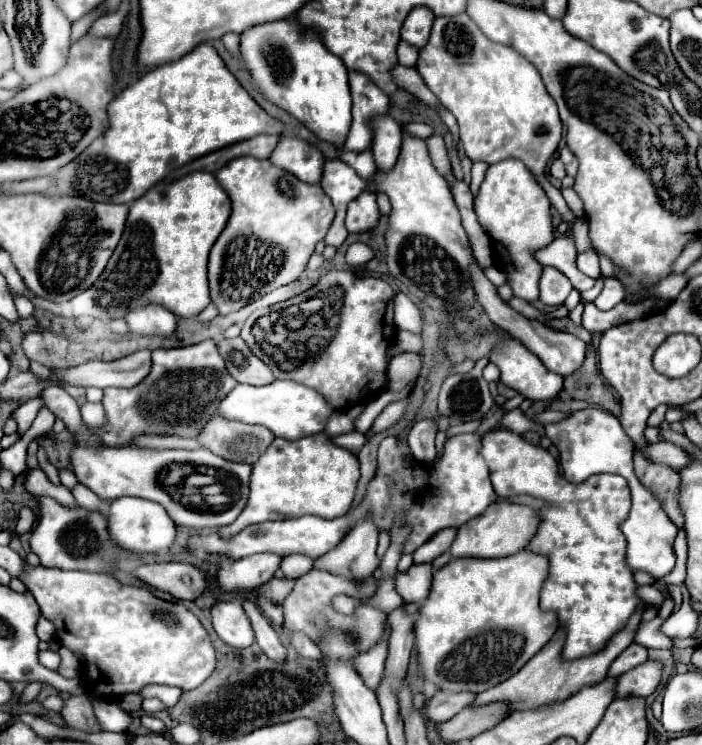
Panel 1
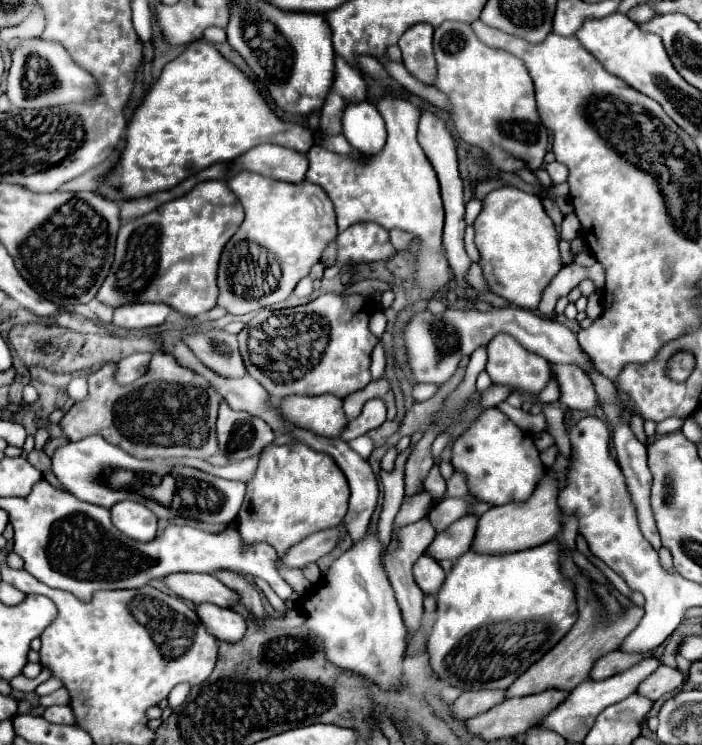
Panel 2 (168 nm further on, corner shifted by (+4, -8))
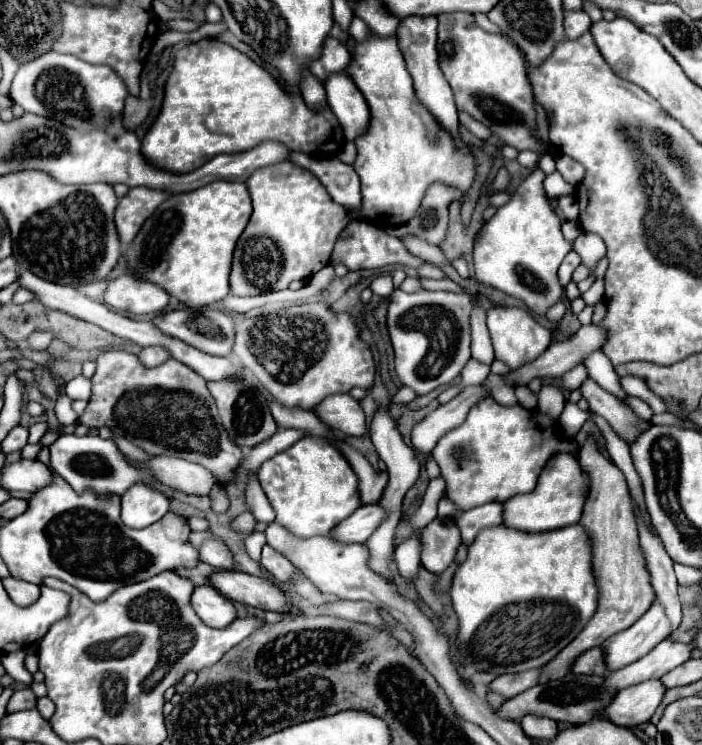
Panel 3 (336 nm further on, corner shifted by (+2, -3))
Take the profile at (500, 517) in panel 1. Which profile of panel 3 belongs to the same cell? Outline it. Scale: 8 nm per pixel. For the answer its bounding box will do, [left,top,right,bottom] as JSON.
[504,454,588,532]

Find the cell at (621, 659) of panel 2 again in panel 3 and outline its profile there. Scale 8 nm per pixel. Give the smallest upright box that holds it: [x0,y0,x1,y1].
[570,648,606,676]

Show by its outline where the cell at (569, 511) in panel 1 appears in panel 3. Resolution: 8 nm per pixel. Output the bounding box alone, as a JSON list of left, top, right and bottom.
[432,398,572,512]

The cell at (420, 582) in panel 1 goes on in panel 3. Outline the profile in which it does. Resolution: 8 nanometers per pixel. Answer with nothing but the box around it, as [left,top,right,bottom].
[422,518,462,574]

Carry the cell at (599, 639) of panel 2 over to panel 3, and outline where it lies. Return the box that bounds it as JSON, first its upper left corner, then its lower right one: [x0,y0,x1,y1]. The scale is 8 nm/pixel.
[540,436,654,682]

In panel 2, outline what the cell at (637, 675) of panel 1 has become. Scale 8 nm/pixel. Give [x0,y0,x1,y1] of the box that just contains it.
[636,665,682,701]

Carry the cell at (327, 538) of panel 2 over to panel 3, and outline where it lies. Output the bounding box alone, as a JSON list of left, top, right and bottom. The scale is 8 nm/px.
[328,504,386,544]

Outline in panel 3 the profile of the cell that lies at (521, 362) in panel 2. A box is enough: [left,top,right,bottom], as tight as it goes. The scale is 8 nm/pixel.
[488,304,552,370]

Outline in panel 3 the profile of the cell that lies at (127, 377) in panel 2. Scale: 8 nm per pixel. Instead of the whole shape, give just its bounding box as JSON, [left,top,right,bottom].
[138,346,170,368]

